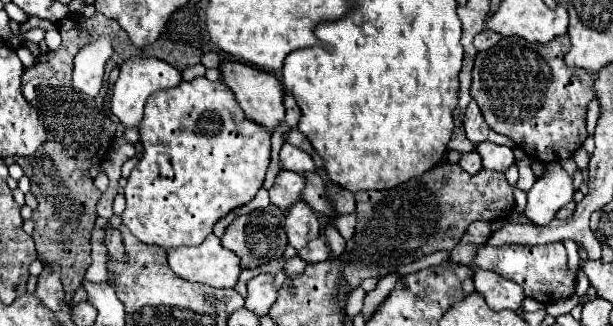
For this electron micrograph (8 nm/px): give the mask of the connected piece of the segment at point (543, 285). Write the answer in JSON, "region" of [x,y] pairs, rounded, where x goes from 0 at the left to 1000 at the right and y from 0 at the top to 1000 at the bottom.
{"region":[[[892,745],[892,752],[876,752],[876,758],[853,758],[853,752],[821,752],[821,758],[801,758],[801,752],[785,752],[778,764],[775,801],[768,807],[772,819],[785,819],[794,831],[808,831],[824,856],[834,856],[847,868],[856,893],[860,911],[899,936],[915,917],[925,917],[938,899],[938,837],[925,819],[925,770],[918,745]]]}

